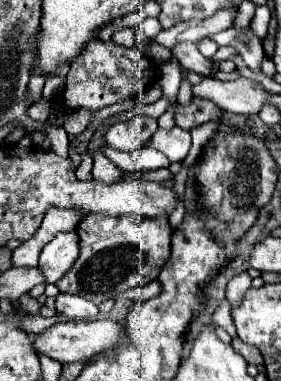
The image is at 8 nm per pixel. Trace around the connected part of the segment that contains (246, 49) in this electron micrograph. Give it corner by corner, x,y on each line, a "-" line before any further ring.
226,29
226,31
220,31
220,33
214,33
214,37
210,37
214,43
218,43
220,47
222,45
232,45
240,51
240,57
244,59
244,63
260,73
260,65
264,61
264,49
262,49
262,41
258,37
252,35
250,29

